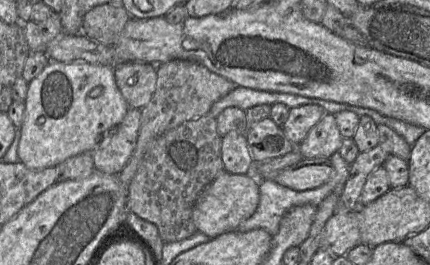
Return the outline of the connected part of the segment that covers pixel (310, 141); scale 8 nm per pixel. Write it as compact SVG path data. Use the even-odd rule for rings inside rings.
M325 113L296 149L304 159L330 158L342 141L334 114Z

